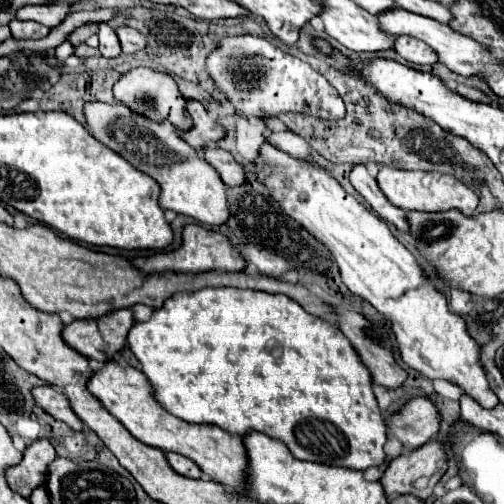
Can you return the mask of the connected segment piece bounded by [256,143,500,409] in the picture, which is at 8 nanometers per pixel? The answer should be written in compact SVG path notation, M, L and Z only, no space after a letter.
M268 143L260 149L256 171L282 211L332 251L342 273L342 283L392 321L400 355L408 367L428 379L456 383L486 409L500 403L488 385L480 363L480 345L468 335L466 321L448 309L446 295L434 287L416 257L390 233L378 215L348 195L326 169L314 169L306 161L294 159Z

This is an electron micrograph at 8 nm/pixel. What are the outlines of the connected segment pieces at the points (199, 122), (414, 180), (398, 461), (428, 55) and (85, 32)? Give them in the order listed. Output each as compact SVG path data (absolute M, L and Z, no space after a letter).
M188 101L188 113L194 121L194 129L182 133L182 139L194 147L196 151L206 149L208 145L214 145L216 141L226 137L226 129L222 125L218 125L216 121L210 119L208 111L204 109L202 103L198 101Z
M380 167L378 171L378 185L388 197L388 201L404 211L448 211L460 209L464 215L474 215L478 207L478 197L468 189L460 179L444 173L426 173L426 171L402 171L394 167Z
M430 441L414 451L410 451L408 455L400 455L396 457L394 461L390 461L386 473L382 475L380 483L384 487L384 493L388 497L394 497L394 495L404 495L404 493L410 493L410 495L416 495L418 499L428 499L432 495L432 489L434 485L442 479L442 475L446 473L448 469L448 455L446 455L446 445L442 441Z
M402 35L402 37L396 37L396 51L402 59L406 59L408 63L418 63L418 65L434 65L438 63L440 59L436 57L436 51L426 45L424 41L420 39L414 39L414 37L408 37L408 35Z
M90 23L90 25L82 25L82 27L78 27L68 39L74 43L74 47L76 45L80 45L80 43L84 43L92 33L96 33L96 29L98 29L98 25L96 23Z

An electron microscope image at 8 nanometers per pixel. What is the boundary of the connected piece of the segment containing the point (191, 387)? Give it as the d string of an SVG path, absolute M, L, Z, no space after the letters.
M204 287L198 291L182 291L172 295L164 301L162 309L156 309L152 319L146 323L136 323L132 331L128 333L128 347L138 357L142 365L142 373L152 383L154 395L158 403L168 409L172 415L180 417L182 421L196 423L196 425L216 425L232 435L246 437L252 431L264 433L268 437L280 439L288 445L292 455L300 461L312 461L322 465L334 465L334 467L348 467L366 471L368 467L378 467L384 463L384 443L386 443L386 421L380 413L380 407L376 403L374 391L372 391L372 373L370 369L360 361L360 355L352 347L352 343L344 337L344 333L328 323L322 317L314 317L306 313L296 301L292 301L286 295L272 295L264 291L250 291L250 289L236 289L236 287Z

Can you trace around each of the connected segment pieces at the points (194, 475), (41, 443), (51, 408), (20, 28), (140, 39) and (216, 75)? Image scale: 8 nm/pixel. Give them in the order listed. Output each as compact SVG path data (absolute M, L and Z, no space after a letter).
M166 453L166 459L168 459L170 467L176 473L180 473L184 477L190 477L190 479L204 479L204 473L200 471L200 467L196 467L194 461L190 461L190 459L182 457L182 455L176 455L176 453Z
M36 439L24 449L22 455L20 465L6 469L6 481L12 491L20 493L22 497L30 497L32 489L44 485L48 465L56 457L56 451L48 439Z
M44 385L44 387L36 387L32 391L36 403L46 411L50 413L54 419L60 419L64 421L68 427L72 427L74 431L82 431L84 425L82 421L76 417L76 413L72 411L72 407L68 405L68 399L64 397L64 393L56 391L52 385Z
M14 19L12 21L12 35L16 39L42 39L48 35L48 27L36 23L36 21L20 21Z
M120 27L120 29L116 29L116 33L122 43L122 53L136 53L136 51L144 49L144 45L148 43L140 31L130 29L130 27Z
M224 37L220 47L210 53L206 67L220 95L224 95L230 105L236 107L236 113L242 113L246 119L264 119L288 111L310 113L322 119L342 119L346 113L344 101L326 77L322 77L308 63L282 53L282 49L260 37Z

